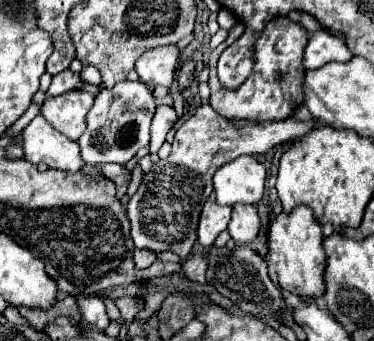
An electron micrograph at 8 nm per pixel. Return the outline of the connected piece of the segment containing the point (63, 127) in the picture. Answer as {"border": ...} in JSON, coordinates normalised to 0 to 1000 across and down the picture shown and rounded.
{"border":[[[184,267],[158,284],[126,284],[110,337],[174,402],[206,413],[227,390],[227,343],[254,284],[233,267]]]}

